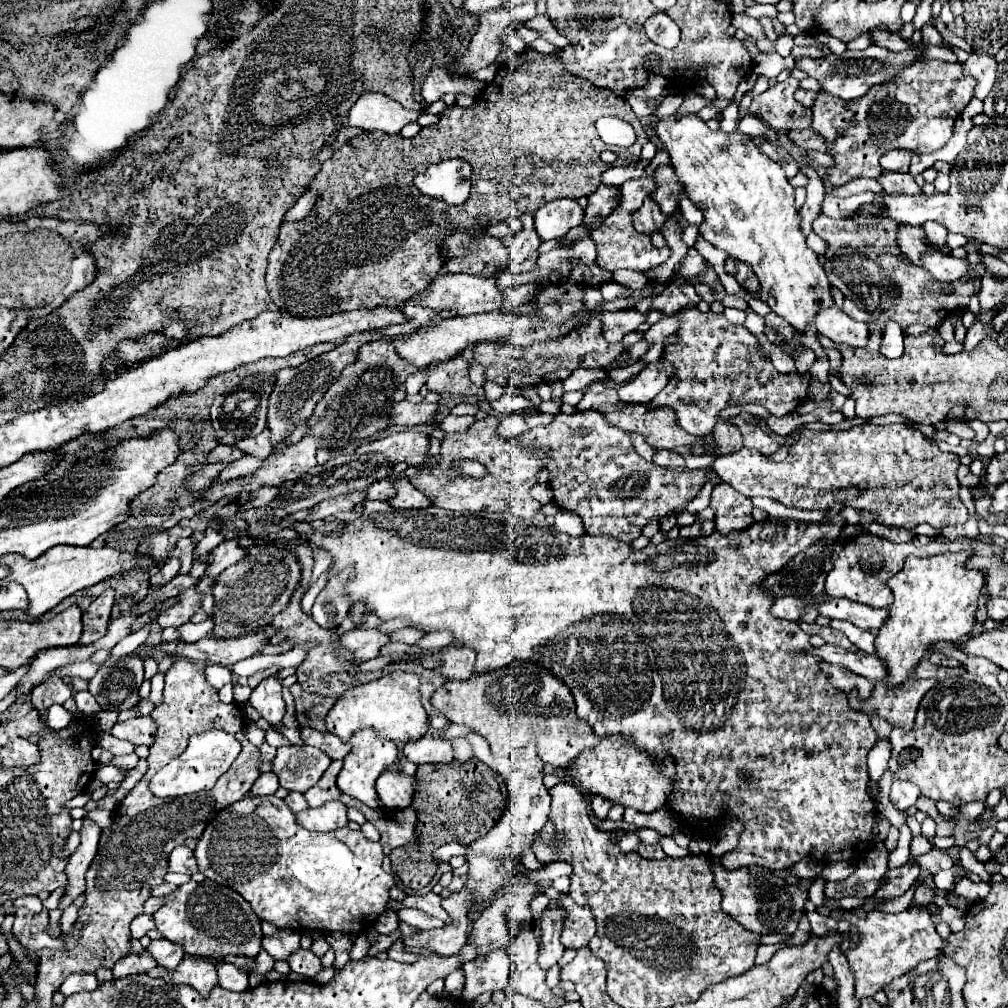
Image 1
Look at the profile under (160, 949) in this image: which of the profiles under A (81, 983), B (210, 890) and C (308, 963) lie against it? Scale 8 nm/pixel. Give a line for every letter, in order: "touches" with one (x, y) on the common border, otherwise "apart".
A: apart
B: touches (177, 943)
C: apart

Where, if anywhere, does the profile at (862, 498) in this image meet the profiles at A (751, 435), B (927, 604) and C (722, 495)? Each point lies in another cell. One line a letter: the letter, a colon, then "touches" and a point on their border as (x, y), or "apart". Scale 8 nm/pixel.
A: touches (756, 450)
B: apart
C: touches (735, 489)

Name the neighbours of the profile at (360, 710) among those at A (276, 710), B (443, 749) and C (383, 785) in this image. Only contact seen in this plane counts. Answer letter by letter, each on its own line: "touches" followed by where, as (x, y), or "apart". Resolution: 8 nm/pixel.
A: apart
B: touches (415, 739)
C: apart

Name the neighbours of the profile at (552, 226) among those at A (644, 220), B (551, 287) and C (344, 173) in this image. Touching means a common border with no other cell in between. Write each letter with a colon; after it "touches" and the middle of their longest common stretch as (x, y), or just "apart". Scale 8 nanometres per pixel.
A: apart
B: apart
C: touches (554, 199)

